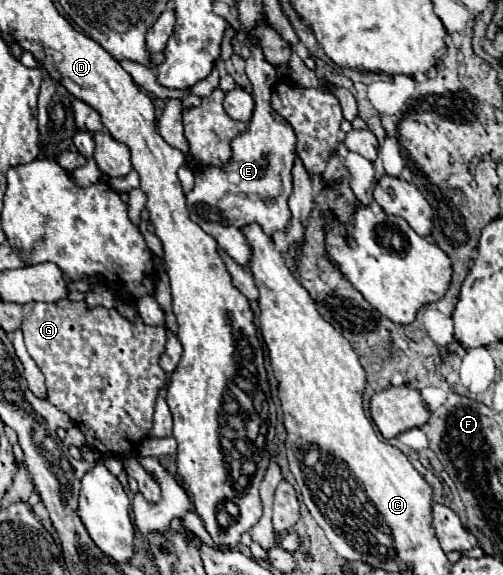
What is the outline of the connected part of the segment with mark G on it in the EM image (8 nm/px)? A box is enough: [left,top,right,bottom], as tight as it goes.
[22,300,166,456]

